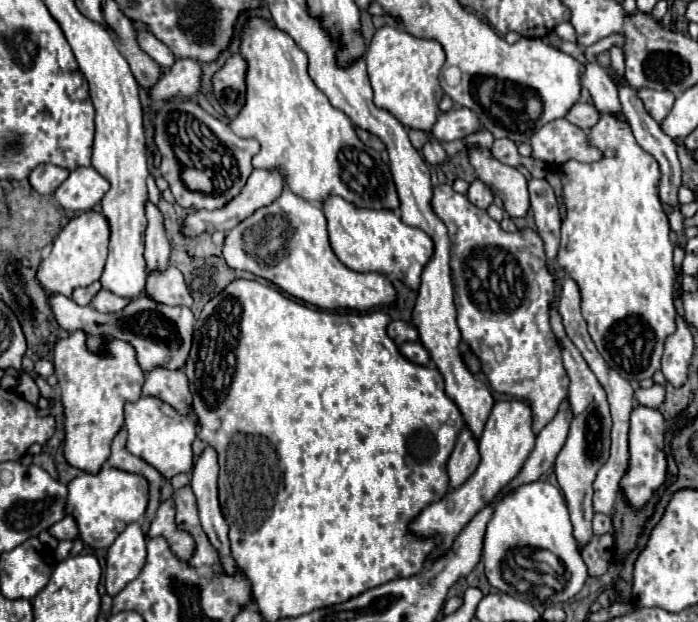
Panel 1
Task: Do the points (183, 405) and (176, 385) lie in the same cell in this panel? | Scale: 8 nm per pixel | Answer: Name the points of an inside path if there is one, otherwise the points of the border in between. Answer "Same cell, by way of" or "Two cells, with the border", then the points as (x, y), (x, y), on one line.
Same cell, by way of (178, 395)

